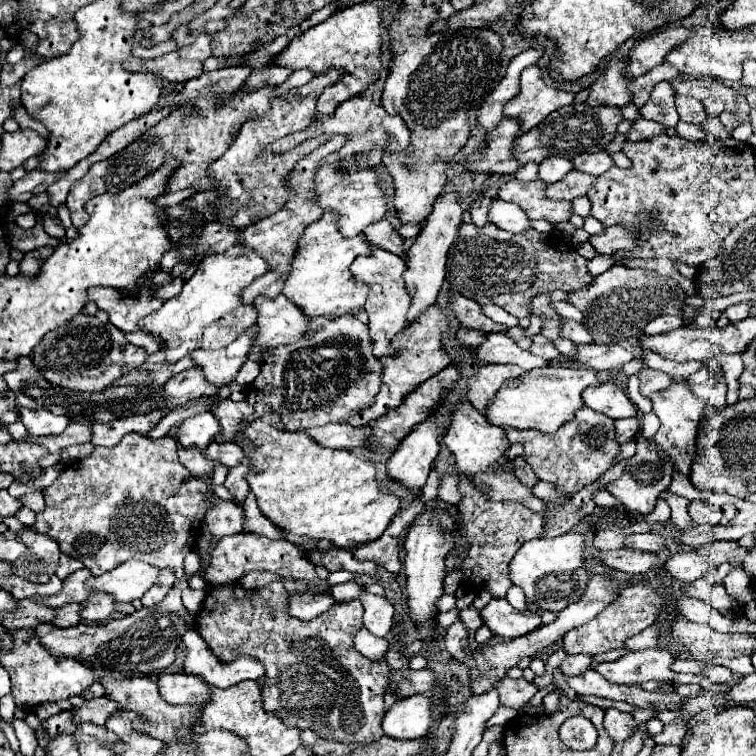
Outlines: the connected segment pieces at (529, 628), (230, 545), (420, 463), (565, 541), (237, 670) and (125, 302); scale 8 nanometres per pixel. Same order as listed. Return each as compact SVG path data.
M491 600L481 610L481 618L485 626L489 626L491 632L495 636L501 636L503 640L525 636L527 632L533 632L535 628L543 626L543 620L539 614L517 610L507 600Z
M251 532L223 536L211 550L211 560L207 564L205 578L211 584L231 584L231 582L237 582L243 574L247 574L251 570L267 570L267 572L275 572L279 576L291 576L295 580L319 582L313 562L295 544L291 544L287 540L269 540L265 536L257 536Z
M445 418L441 420L427 420L411 430L399 444L399 448L393 452L393 456L387 462L387 470L393 478L401 480L405 486L413 490L421 490L425 484L433 460L439 454L439 440L443 438L443 432L447 428Z
M567 532L557 538L535 538L519 548L509 564L509 578L523 588L525 598L543 610L563 610L567 602L575 602L587 590L591 570L587 568L587 536L581 532Z
M187 630L181 638L185 644L183 668L191 674L203 676L209 684L217 688L229 688L243 680L259 680L263 678L265 668L257 664L255 658L239 656L233 662L219 662L213 652L207 648L205 640L201 640L197 630Z
M157 268L155 272L151 272L151 276L143 276L143 280L139 280L135 292L127 292L127 294L121 294L119 290L115 288L91 288L89 290L89 298L91 302L95 302L101 310L105 310L109 314L109 320L125 334L129 332L139 332L139 320L155 310L159 310L165 300L177 296L183 288L183 278L181 276L173 276L171 270L163 270L163 268Z

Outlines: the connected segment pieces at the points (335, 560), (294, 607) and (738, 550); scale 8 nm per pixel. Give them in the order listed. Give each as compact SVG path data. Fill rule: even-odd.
M333 548L329 552L323 552L321 554L321 564L329 570L329 572L335 572L335 570L349 570L351 574L365 574L365 576L371 576L371 578L377 578L377 566L373 562L357 562L351 552L347 550L339 550L339 548Z
M295 593L287 602L287 614L299 620L313 620L321 612L329 610L333 604L335 598L331 594Z
M713 542L713 544L701 546L697 552L703 554L711 566L719 566L733 558L743 562L745 556L751 552L751 548L745 548L739 542Z

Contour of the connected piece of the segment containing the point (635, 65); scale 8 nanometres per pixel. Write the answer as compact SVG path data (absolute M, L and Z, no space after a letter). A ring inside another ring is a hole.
M679 26L679 28L667 28L645 40L639 40L629 54L631 62L629 62L627 74L637 78L637 76L649 72L651 68L655 68L657 64L661 64L665 60L669 50L683 44L683 40L687 40L687 36L691 36L691 28Z

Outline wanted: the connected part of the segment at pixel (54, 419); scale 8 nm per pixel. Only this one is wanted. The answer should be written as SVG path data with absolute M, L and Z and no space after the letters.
M19 408L19 418L25 424L27 432L33 436L61 434L69 424L67 416L55 416L47 410L31 410L31 408Z

